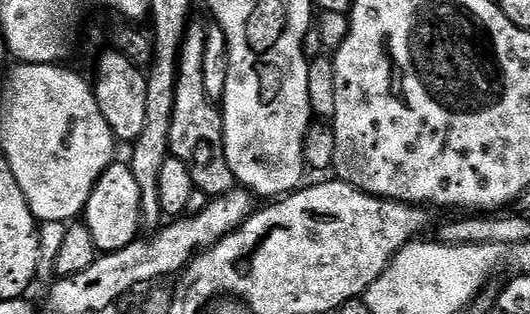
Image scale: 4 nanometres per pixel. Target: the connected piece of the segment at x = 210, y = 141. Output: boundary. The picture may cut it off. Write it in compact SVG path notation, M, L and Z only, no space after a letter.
M190 23L185 31L177 71L177 93L169 135L169 151L172 159L182 160L191 170L194 188L203 190L211 198L233 191L235 179L224 153L224 118L222 109L210 100L203 87L203 50L205 49L204 23Z

